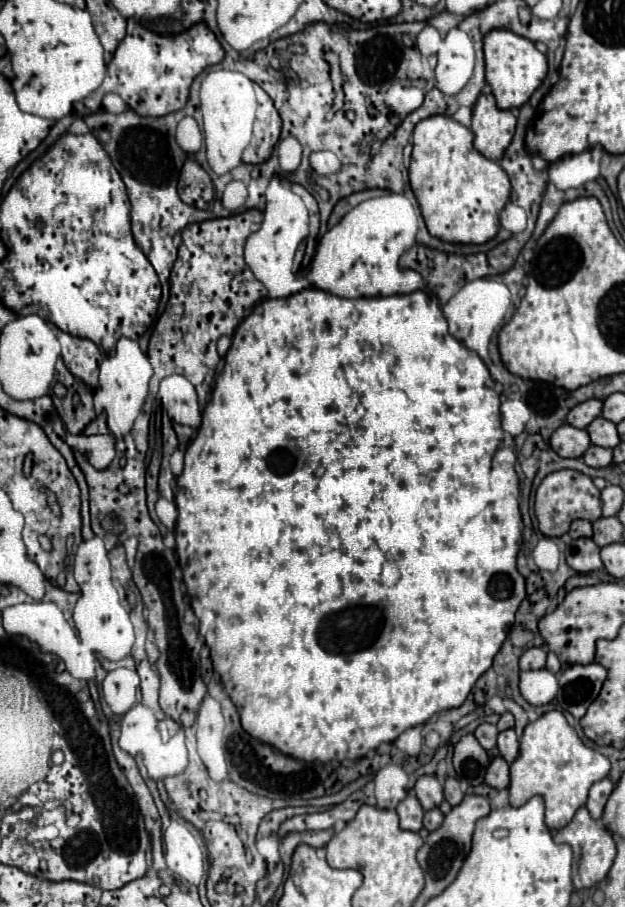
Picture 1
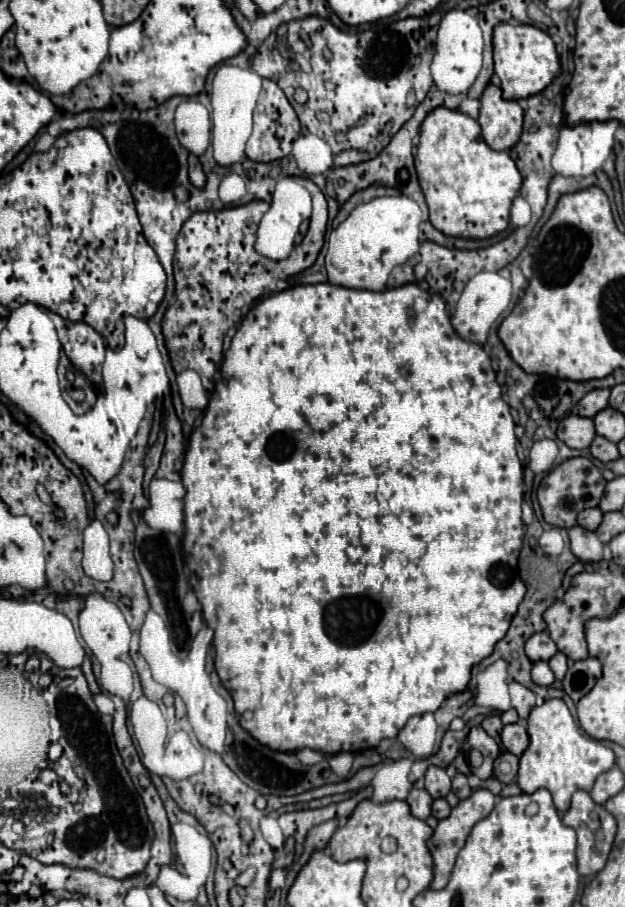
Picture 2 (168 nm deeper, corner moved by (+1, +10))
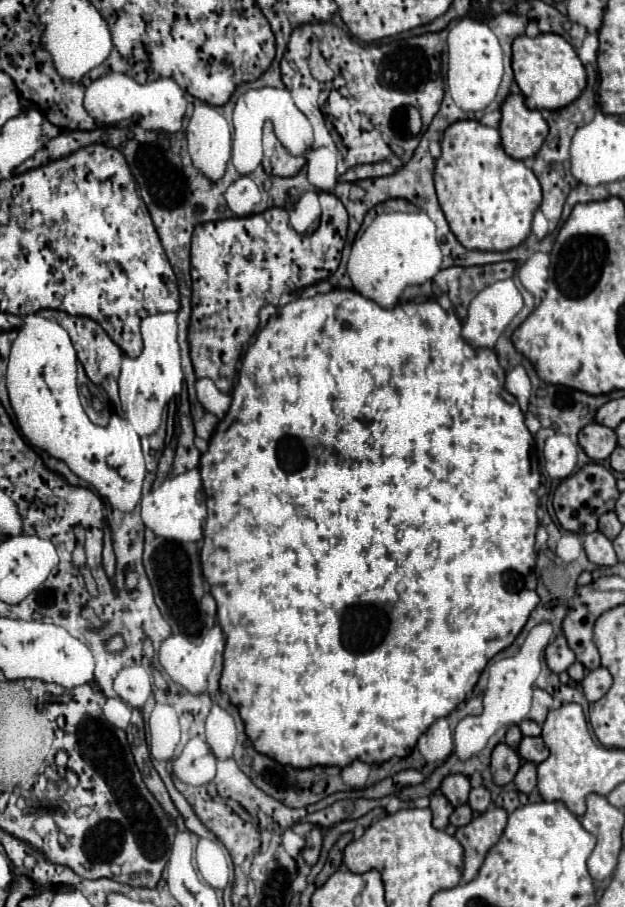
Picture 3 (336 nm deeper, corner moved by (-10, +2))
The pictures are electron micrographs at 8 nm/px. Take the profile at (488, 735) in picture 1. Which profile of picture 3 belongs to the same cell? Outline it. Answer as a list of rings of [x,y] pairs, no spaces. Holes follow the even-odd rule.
[[[511,726],[511,728],[507,730],[507,734],[505,734],[505,744],[507,744],[509,748],[517,750],[517,746],[519,746],[521,740],[523,740],[523,734],[521,734],[519,726]]]

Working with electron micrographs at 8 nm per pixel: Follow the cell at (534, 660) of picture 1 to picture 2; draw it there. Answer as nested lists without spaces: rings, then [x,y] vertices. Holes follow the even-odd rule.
[[[544,630],[544,632],[538,632],[538,634],[534,634],[534,636],[530,636],[530,638],[526,640],[524,650],[526,650],[526,656],[528,656],[532,662],[550,660],[550,658],[558,652],[556,644],[552,642],[552,638],[548,636],[546,630]]]

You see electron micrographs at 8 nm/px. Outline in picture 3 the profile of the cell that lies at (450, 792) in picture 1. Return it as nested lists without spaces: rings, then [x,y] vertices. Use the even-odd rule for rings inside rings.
[[[479,786],[479,788],[473,788],[471,794],[469,794],[469,806],[475,810],[475,812],[485,812],[491,804],[491,794],[485,786]]]

